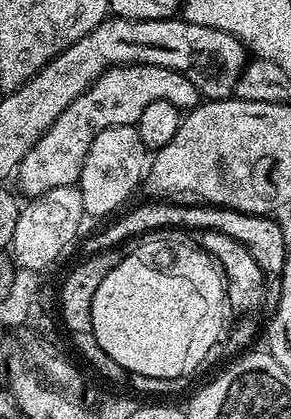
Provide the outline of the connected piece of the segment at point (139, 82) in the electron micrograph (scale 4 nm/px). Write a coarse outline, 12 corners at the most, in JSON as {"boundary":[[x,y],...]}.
{"boundary":[[112,66],[18,166],[33,200],[73,186],[104,128],[156,100],[185,112],[196,84],[159,66]]}

